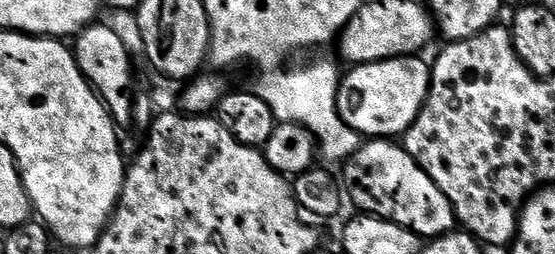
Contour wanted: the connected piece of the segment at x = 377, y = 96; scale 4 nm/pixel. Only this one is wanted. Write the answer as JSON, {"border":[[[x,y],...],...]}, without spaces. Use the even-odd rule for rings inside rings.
{"border":[[[422,57],[390,58],[380,62],[364,62],[350,67],[342,75],[339,84],[339,115],[349,128],[356,130],[364,139],[395,140],[406,134],[407,129],[417,120],[431,87],[431,66],[422,62]]]}

